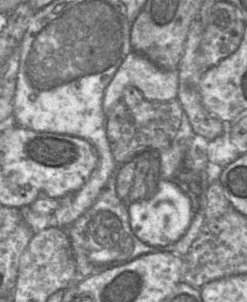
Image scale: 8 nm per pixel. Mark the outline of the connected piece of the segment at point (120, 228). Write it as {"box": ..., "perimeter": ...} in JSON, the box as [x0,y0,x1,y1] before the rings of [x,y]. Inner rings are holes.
{"box":[65,197,154,269],"perimeter":[[[98,197],[86,212],[65,228],[71,240],[72,251],[76,242],[79,246],[84,245],[89,259],[97,265],[107,266],[107,269],[130,262],[141,255],[153,253],[154,246],[142,242],[132,232],[128,208],[127,205],[107,204],[103,198]]]}

